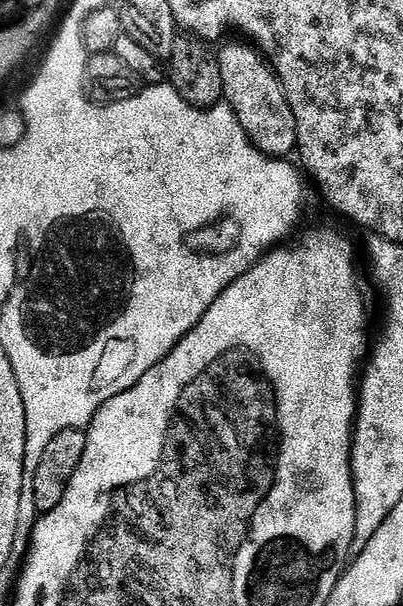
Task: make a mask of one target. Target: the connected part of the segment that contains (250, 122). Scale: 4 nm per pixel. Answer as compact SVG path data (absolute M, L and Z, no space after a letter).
M241 43L228 44L217 55L223 99L236 114L246 136L262 153L274 159L289 157L297 147L298 128L281 80L257 47Z

